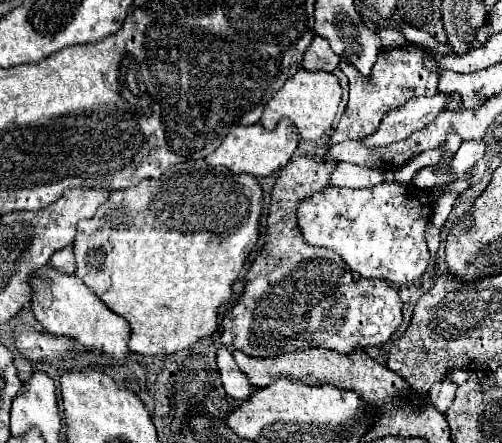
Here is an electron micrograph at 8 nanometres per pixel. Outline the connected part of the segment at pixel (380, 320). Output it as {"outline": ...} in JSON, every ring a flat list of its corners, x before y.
{"outline":[[294,155,278,171,276,183,272,187,264,245,256,251,256,257,244,275,242,297,236,301,234,307,224,313,222,319,220,341,228,349,242,351,250,357,276,357,282,353,312,347,334,349,348,355,356,349,384,345,402,323,402,301,394,287,390,287,388,283,380,283,378,279,360,279,356,283,352,279,350,267,334,251,304,247,304,241,300,239,300,229,296,227,296,207,300,205,300,199,306,199,310,193,322,191,328,185,328,175,336,165,338,163,316,163,314,159]]}

